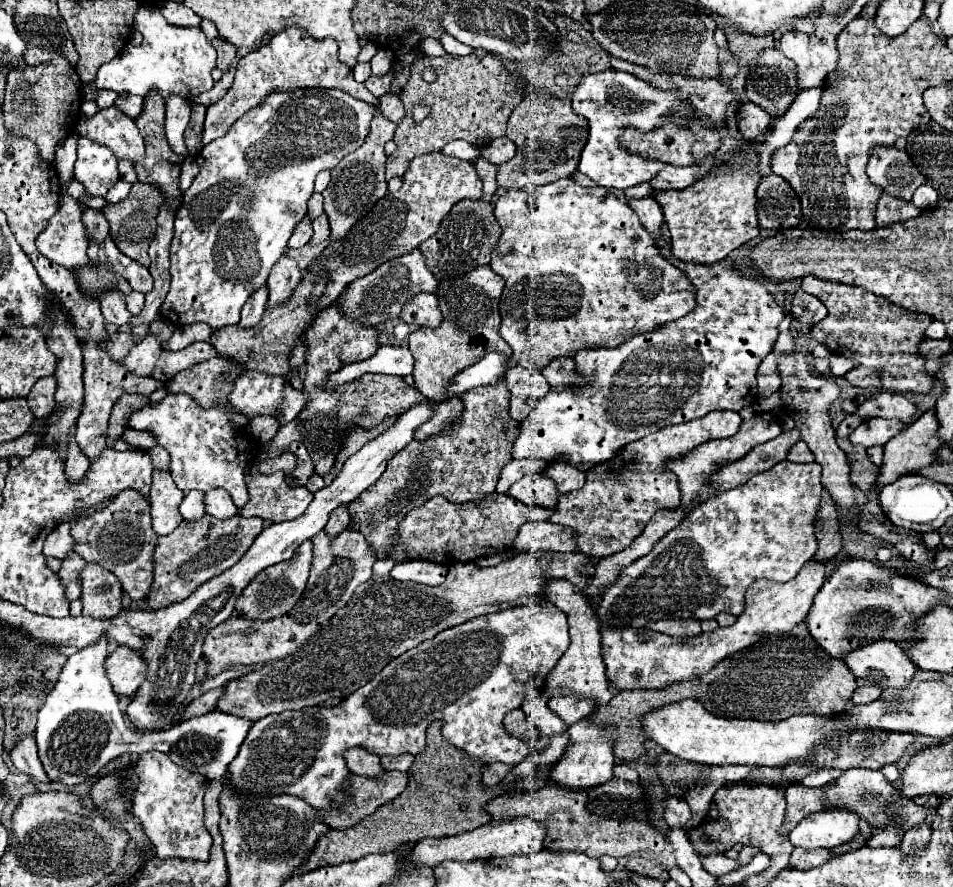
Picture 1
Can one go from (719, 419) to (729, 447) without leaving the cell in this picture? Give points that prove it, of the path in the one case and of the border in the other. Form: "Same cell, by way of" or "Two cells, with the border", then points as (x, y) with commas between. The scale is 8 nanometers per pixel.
Two cells, with the border (676, 459), (689, 454), (704, 442), (731, 438), (738, 432), (743, 421)

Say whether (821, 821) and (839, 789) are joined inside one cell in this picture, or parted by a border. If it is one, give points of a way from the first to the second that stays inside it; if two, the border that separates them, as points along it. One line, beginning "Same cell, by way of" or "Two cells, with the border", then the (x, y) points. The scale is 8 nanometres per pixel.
Two cells, with the border (789, 833), (791, 833), (791, 831), (808, 814), (823, 812), (824, 810), (846, 809), (855, 812), (859, 817)

